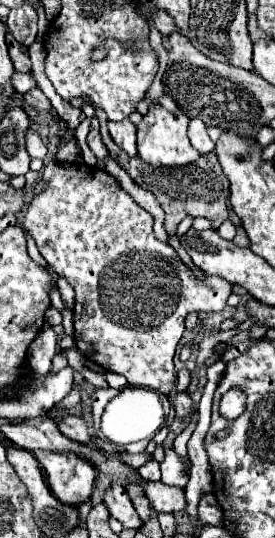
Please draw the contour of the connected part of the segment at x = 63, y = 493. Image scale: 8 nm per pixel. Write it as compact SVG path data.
M34 451L34 457L46 471L48 485L56 499L76 507L88 501L96 479L96 469L90 465L88 459L76 453L54 451Z

